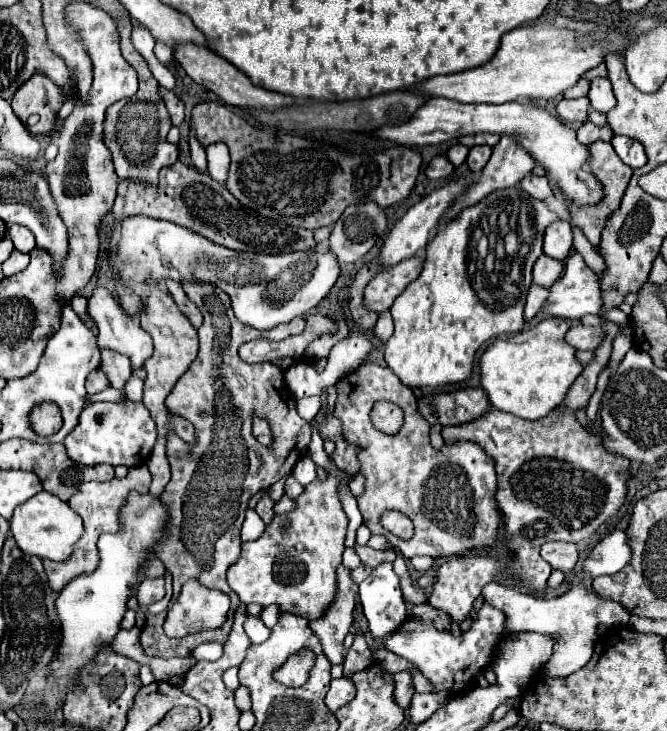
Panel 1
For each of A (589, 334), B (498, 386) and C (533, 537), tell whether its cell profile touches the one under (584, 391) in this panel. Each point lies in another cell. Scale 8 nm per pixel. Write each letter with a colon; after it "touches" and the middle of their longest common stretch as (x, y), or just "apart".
A: touches (602, 339)
B: touches (571, 384)
C: touches (568, 409)

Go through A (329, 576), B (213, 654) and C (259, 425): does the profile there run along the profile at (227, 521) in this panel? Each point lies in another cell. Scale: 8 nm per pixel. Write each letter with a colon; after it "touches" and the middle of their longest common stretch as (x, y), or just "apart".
A: touches (228, 571)
B: touches (205, 642)
C: touches (256, 437)

